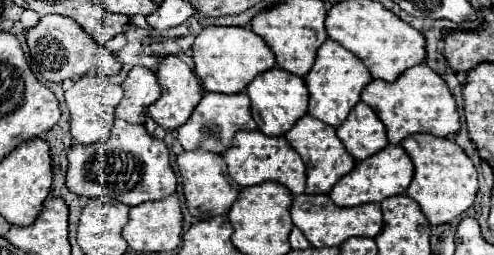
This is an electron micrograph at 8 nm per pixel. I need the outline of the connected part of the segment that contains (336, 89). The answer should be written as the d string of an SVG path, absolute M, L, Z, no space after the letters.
M326 39L318 49L316 63L304 77L304 81L310 91L310 115L332 127L338 127L348 117L352 107L360 101L360 93L372 81L372 75L354 53L350 53L336 41Z

